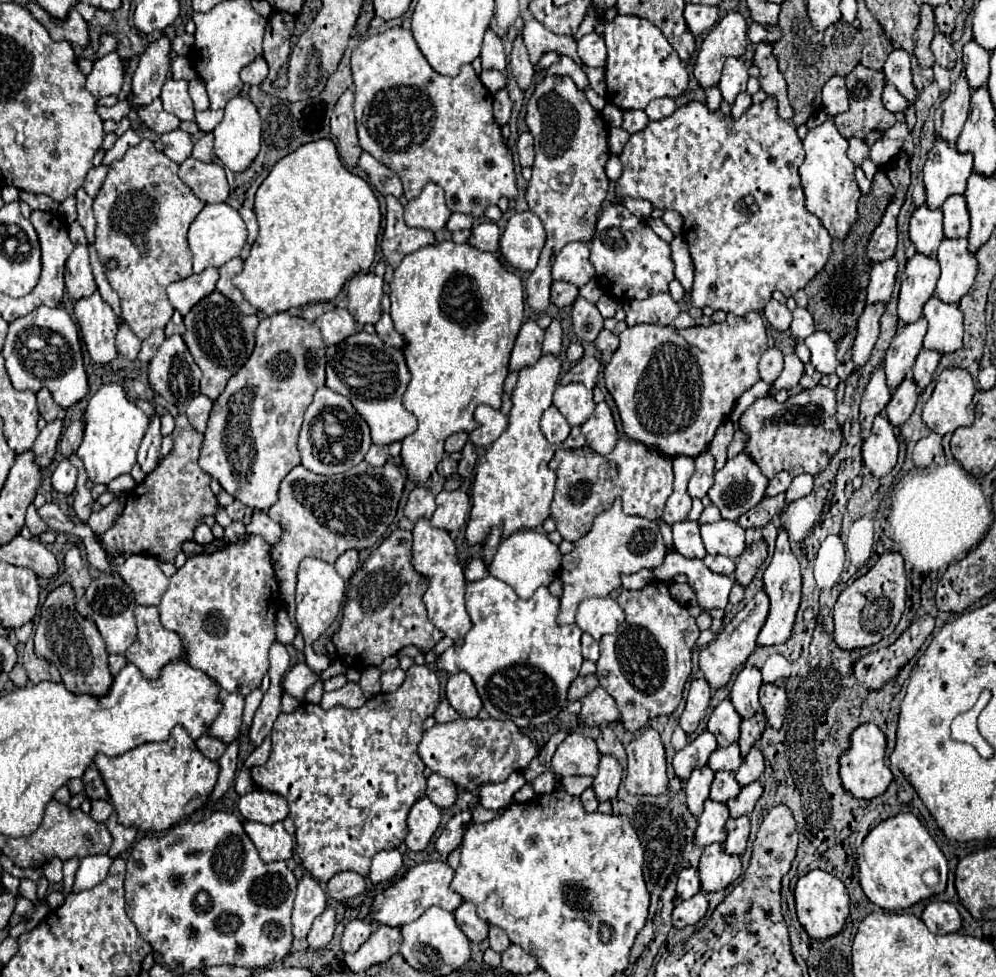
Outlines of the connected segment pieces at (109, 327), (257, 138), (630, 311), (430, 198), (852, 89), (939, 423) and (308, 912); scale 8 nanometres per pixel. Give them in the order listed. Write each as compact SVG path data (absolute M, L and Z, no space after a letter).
M99 293L83 297L75 303L75 319L79 323L83 343L97 365L105 365L117 357L115 313Z
M237 95L225 105L223 111L225 111L223 121L213 129L215 155L231 171L245 171L257 157L259 143L261 143L261 119L259 119L257 107L253 105L253 101L249 97Z
M657 293L643 301L627 301L623 305L625 309L625 323L629 327L637 323L653 323L653 325L673 325L673 319L679 313L679 305L671 299L669 293Z
M427 183L417 199L411 199L405 207L405 223L415 229L439 231L445 227L451 211L445 205L443 189L435 183Z
M857 65L847 77L847 91L849 91L849 111L845 113L839 113L837 117L833 117L839 133L845 137L845 139L851 139L851 137L861 137L865 139L871 131L885 131L889 127L895 125L895 115L891 111L887 111L881 103L881 89L885 87L885 75L881 71L875 71L875 69L869 69L865 65Z
M945 369L937 377L937 385L935 385L931 399L923 407L925 425L939 435L953 433L957 427L969 427L975 417L973 395L975 395L975 383L973 383L971 375L965 373L965 369Z
M305 873L299 879L297 885L297 897L295 897L295 907L293 907L293 937L303 939L307 937L313 919L325 911L325 891L323 887L309 875Z

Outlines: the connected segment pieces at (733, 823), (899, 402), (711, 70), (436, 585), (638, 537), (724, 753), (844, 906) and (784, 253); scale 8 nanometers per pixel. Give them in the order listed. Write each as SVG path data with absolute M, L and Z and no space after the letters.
M737 817L727 821L727 841L725 841L725 851L729 855L743 855L747 847L747 837L749 837L749 819Z
M909 373L903 383L897 387L897 391L893 393L889 405L887 405L887 419L891 425L901 427L913 413L915 403L917 403L917 385L913 381L913 375Z
M727 13L705 37L693 75L697 83L707 89L719 83L721 69L727 57L741 57L747 49L747 21L741 13Z
M421 517L413 527L413 547L411 547L411 565L419 575L429 579L429 587L423 595L429 621L441 629L451 639L461 639L471 629L471 619L465 611L465 587L463 569L457 559L457 549L447 531L435 529L427 517Z
M617 499L609 511L595 519L593 529L575 543L575 549L569 555L563 555L559 577L565 589L561 597L559 623L575 623L575 611L581 601L589 597L607 597L611 591L619 589L623 573L631 575L641 569L653 569L661 565L665 551L667 547L657 521L623 513L621 499Z
M733 743L729 747L719 747L711 753L709 757L709 769L713 769L713 773L717 771L737 771L741 765L741 755L739 755L739 745Z
M813 869L797 881L795 905L797 905L797 919L807 931L807 935L811 939L829 939L837 935L845 925L845 919L849 915L849 893L841 879L823 869Z
M767 97L763 103L759 105L751 105L741 119L733 121L731 117L723 117L721 111L711 113L707 109L705 103L687 103L683 107L679 107L671 117L661 119L661 121L649 121L647 127L639 133L633 133L631 139L627 141L623 153L619 155L621 163L623 163L623 175L619 177L619 181L615 183L615 199L617 203L623 201L623 197L633 197L633 199L647 199L651 201L657 209L675 209L681 213L685 225L683 225L683 237L689 243L689 251L695 263L695 283L693 283L693 291L691 291L691 301L695 307L713 307L715 311L721 309L725 313L733 313L733 315L745 315L749 311L763 311L763 307L767 305L767 301L771 299L771 293L775 289L779 289L785 297L795 295L799 289L803 289L827 263L829 253L831 253L831 235L829 231L821 225L819 217L815 217L813 213L809 213L805 209L805 195L801 189L801 181L799 181L799 165L805 159L805 151L801 145L801 139L797 137L797 129L793 125L793 121L783 121L777 115L777 101L775 97Z

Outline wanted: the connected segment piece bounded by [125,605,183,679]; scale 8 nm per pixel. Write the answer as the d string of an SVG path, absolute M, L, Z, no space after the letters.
M137 605L135 617L139 633L135 643L125 651L125 657L129 663L137 665L147 679L157 679L163 665L181 657L183 643L179 635L159 623L157 607Z

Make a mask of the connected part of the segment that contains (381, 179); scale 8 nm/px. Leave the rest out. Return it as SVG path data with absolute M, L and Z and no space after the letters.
M361 153L359 159L359 167L367 173L369 183L381 193L381 195L393 195L393 197L401 197L403 195L403 187L401 187L401 179L383 163L379 163L375 157L371 157L369 153Z

